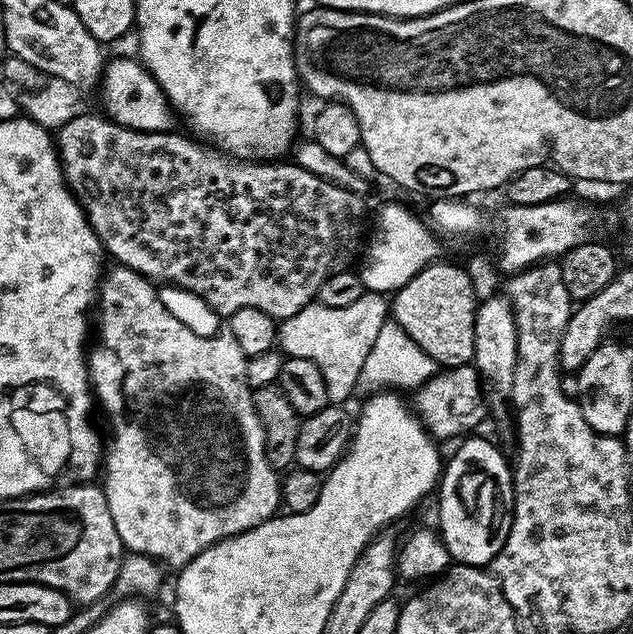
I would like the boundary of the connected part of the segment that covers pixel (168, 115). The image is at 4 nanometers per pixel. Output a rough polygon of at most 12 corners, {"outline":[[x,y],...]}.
{"outline":[[140,59],[103,68],[108,119],[174,131],[175,109]]}

